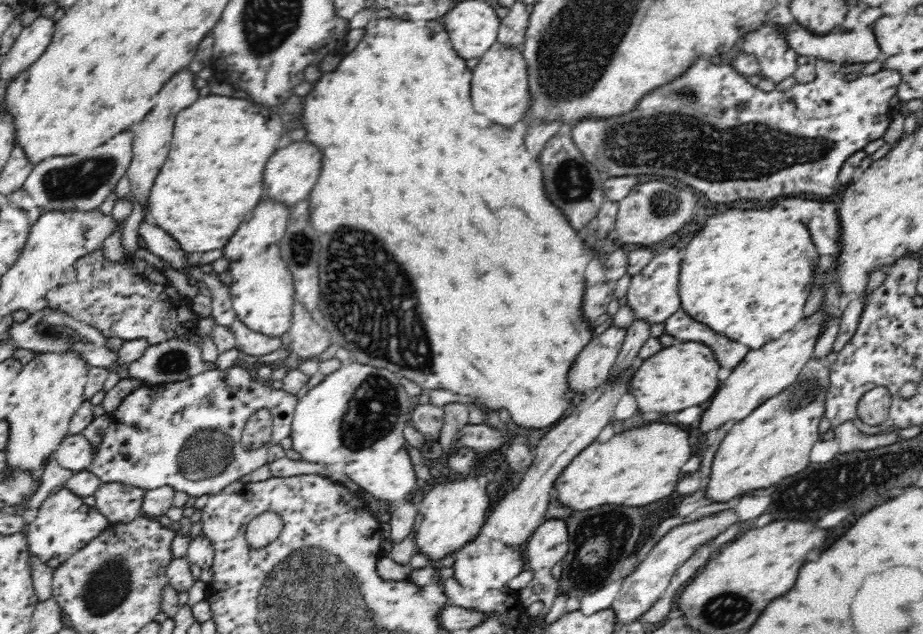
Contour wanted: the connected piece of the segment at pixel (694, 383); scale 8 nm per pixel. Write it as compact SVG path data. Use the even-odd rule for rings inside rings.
M682 342L660 350L630 375L628 388L638 400L642 412L680 412L690 406L698 406L712 398L720 385L718 378L720 364L712 349L700 342Z

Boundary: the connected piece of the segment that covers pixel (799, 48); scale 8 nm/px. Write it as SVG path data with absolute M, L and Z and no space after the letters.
M800 24L782 25L786 29L786 43L792 47L800 56L809 56L811 61L825 60L826 62L839 62L839 64L858 64L858 62L874 62L876 58L883 57L876 41L876 35L872 28L863 28L858 30L844 31L836 28L834 31L819 35L812 33Z

